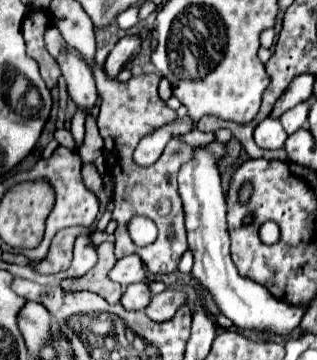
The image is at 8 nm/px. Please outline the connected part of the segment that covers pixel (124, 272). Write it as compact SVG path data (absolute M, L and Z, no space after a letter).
M124 256L116 262L116 266L110 272L110 278L122 286L134 284L134 282L146 282L154 294L158 294L166 289L166 285L160 281L150 279L144 272L144 262L140 256Z

